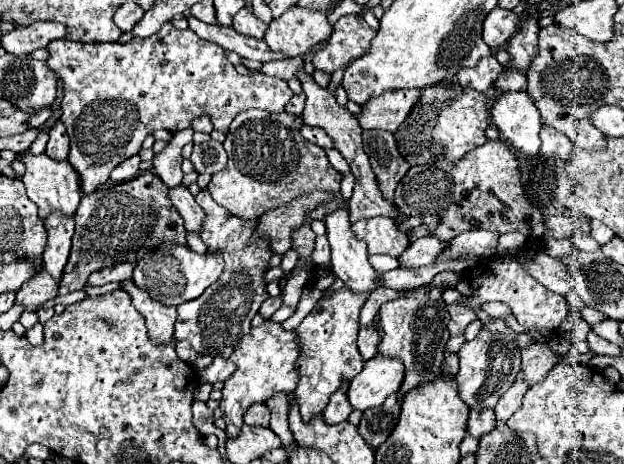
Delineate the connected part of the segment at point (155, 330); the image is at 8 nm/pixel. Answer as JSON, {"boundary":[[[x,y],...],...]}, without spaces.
{"boundary":[[[132,279],[120,283],[122,289],[128,291],[132,305],[140,315],[146,319],[146,327],[150,333],[150,339],[154,343],[168,343],[174,337],[174,321],[176,321],[176,307],[168,307],[162,303],[156,303],[146,291],[140,291]]]}

